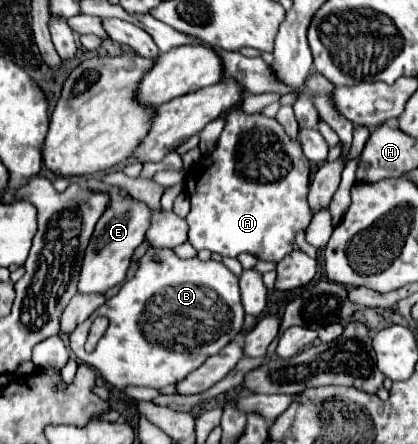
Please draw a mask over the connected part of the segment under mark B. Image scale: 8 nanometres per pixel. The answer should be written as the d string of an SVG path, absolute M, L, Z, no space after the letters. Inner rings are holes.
M150 247L146 255L140 259L136 275L122 285L120 293L108 299L70 333L70 349L82 363L96 369L100 377L118 391L124 391L130 385L162 389L166 385L182 381L188 373L198 369L210 355L216 355L226 343L230 343L242 331L242 321L244 311L240 305L238 277L230 275L230 271L222 263L216 263L212 259L204 263L198 257L178 259L172 249ZM98 315L106 315L110 319L110 327L98 341L96 349L92 353L86 353L84 343L90 325Z

